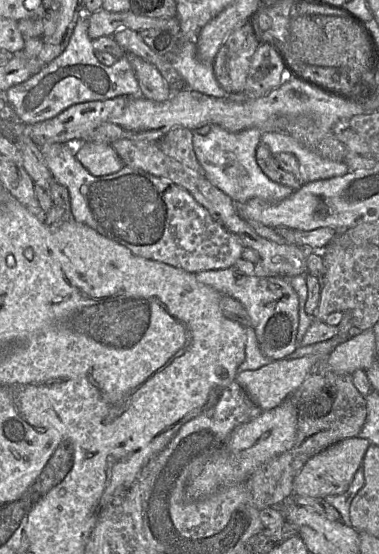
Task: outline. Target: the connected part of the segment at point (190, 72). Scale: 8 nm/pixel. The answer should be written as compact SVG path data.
M196 41L186 42L171 56L174 67L185 82L185 88L210 97L223 98L230 95L216 80L213 64L198 59Z

